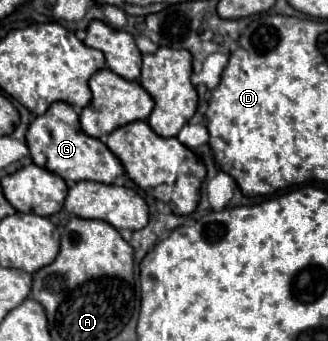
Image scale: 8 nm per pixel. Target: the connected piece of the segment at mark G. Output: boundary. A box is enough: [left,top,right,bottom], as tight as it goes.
[27,102,125,184]

